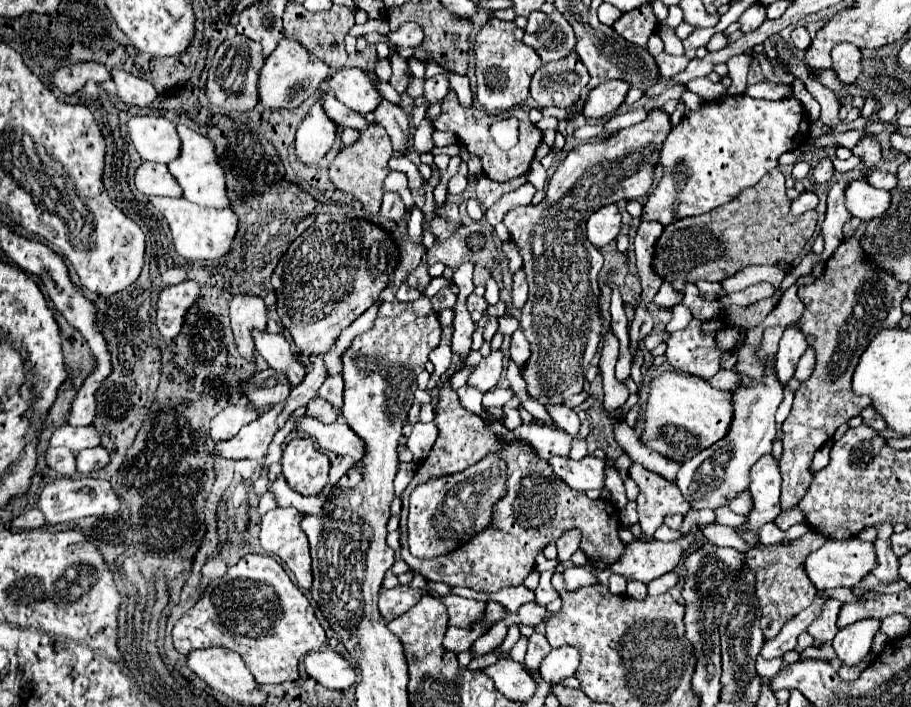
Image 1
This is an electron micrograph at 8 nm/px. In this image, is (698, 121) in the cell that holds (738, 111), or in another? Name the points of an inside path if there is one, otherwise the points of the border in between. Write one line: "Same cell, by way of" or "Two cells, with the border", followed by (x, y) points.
Same cell, by way of (719, 127)

